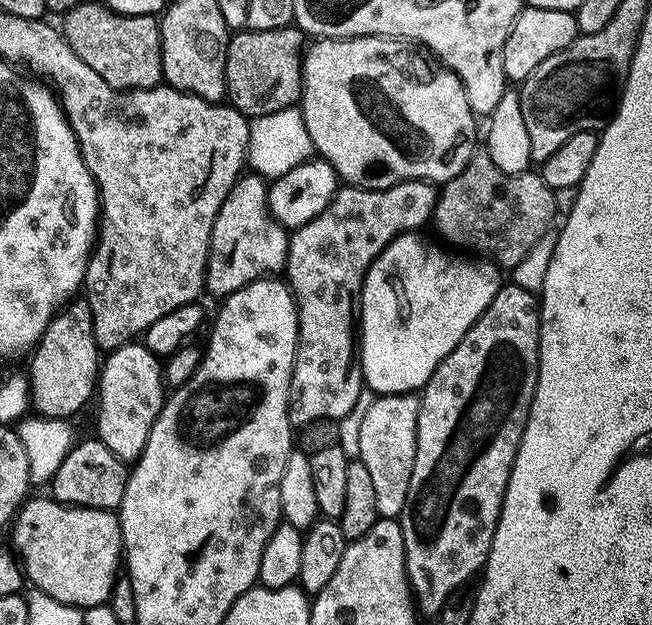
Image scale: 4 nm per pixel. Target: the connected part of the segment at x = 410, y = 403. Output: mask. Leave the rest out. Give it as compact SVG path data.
M382 396L373 399L368 413L360 420L360 460L372 479L372 492L376 495L376 508L385 520L399 520L406 510L406 498L410 494L410 478L414 478L414 462L418 454L418 414L420 396Z

